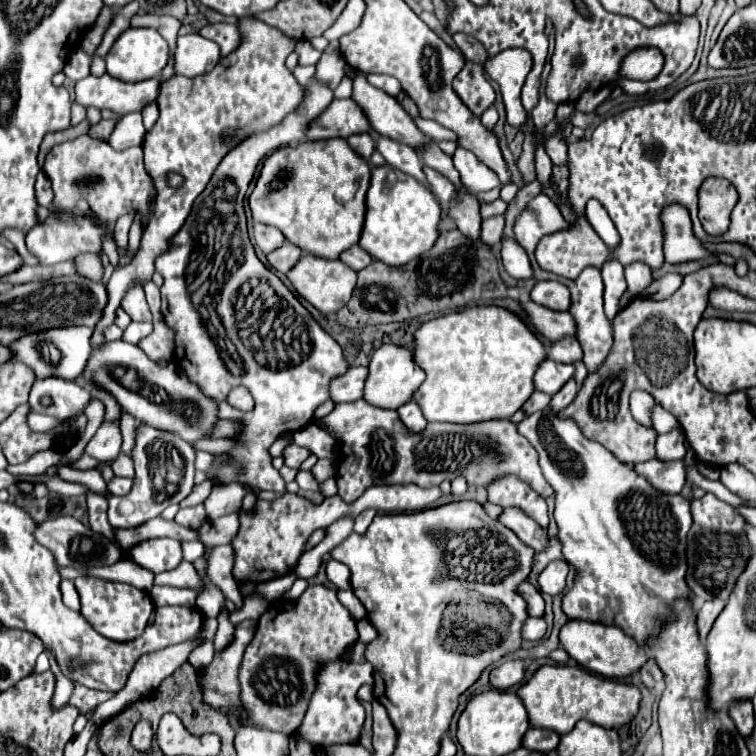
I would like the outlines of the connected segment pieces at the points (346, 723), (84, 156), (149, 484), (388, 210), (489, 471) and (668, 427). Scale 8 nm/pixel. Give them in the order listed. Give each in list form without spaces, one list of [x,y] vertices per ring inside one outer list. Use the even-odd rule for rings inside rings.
[[[336,661],[322,667],[318,675],[318,689],[308,705],[306,717],[298,727],[298,733],[306,737],[310,743],[334,745],[334,743],[350,743],[360,735],[364,723],[364,707],[356,699],[356,691],[364,685],[372,683],[372,665],[370,663],[352,663],[352,661]]]
[[[80,135],[72,141],[54,145],[44,159],[42,171],[52,183],[56,209],[76,211],[78,201],[84,199],[88,201],[92,213],[110,225],[114,225],[118,217],[134,213],[140,215],[140,223],[144,227],[146,217],[150,215],[150,205],[156,199],[154,181],[144,171],[142,147],[116,151],[110,149],[106,141],[92,139],[90,135]]]
[[[150,425],[136,427],[136,443],[130,455],[136,469],[132,491],[124,497],[108,495],[108,521],[112,527],[122,529],[138,527],[148,519],[158,517],[168,505],[180,503],[184,497],[188,497],[192,493],[196,473],[196,449],[192,445],[186,445],[186,441],[182,441],[180,437],[174,437],[174,433],[166,433]]]
[[[390,165],[374,167],[366,195],[366,221],[358,245],[376,261],[392,267],[404,265],[434,245],[440,215],[440,205],[426,185],[398,169],[392,169]]]
[[[364,399],[360,401],[352,401],[352,403],[338,403],[332,413],[328,413],[326,417],[320,419],[322,427],[330,433],[330,437],[338,443],[338,457],[336,457],[336,481],[338,481],[338,495],[346,501],[346,503],[352,503],[356,501],[368,487],[372,485],[408,485],[408,483],[414,483],[418,487],[438,487],[442,481],[452,481],[456,477],[464,477],[468,481],[468,485],[474,485],[474,487],[488,487],[488,483],[496,481],[498,477],[502,475],[516,475],[520,477],[524,483],[528,483],[538,495],[542,495],[544,499],[552,495],[552,487],[548,485],[548,481],[542,477],[542,471],[540,471],[540,465],[538,465],[538,459],[536,459],[536,451],[534,447],[528,443],[528,439],[524,435],[518,433],[516,425],[510,421],[510,419],[492,419],[492,421],[480,421],[480,423],[468,423],[468,425],[454,425],[454,423],[428,423],[426,429],[422,433],[410,433],[402,421],[398,419],[398,413],[392,411],[392,409],[380,409],[380,407],[374,407],[374,405],[368,405]]]
[[[660,405],[654,407],[654,427],[658,433],[670,433],[672,429],[676,429],[680,423],[670,415],[666,413]]]

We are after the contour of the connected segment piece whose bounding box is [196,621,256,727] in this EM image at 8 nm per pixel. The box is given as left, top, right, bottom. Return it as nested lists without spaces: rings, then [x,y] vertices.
[[[242,621],[238,625],[234,625],[234,639],[228,643],[226,649],[222,649],[220,653],[214,655],[212,663],[200,671],[196,671],[196,677],[198,677],[198,683],[202,687],[202,693],[204,693],[204,701],[206,705],[210,705],[212,709],[218,709],[220,713],[226,713],[230,723],[236,727],[236,725],[248,725],[250,723],[250,715],[248,711],[244,709],[242,701],[240,701],[240,681],[238,681],[238,671],[240,671],[240,663],[242,663],[242,655],[244,655],[244,649],[248,647],[248,643],[252,641],[254,637],[254,631],[256,631],[256,623],[254,621]]]

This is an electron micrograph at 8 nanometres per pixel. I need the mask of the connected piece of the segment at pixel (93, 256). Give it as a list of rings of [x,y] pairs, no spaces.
[[[84,253],[72,259],[72,265],[76,267],[78,275],[94,281],[94,283],[102,283],[102,275],[104,275],[104,267],[100,261],[100,253]]]

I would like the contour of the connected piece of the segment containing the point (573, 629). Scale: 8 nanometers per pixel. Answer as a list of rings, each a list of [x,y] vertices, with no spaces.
[[[568,621],[560,631],[560,643],[566,649],[566,653],[574,657],[582,667],[610,679],[628,677],[640,671],[640,667],[644,667],[648,661],[646,649],[616,625],[602,625],[592,621]]]

